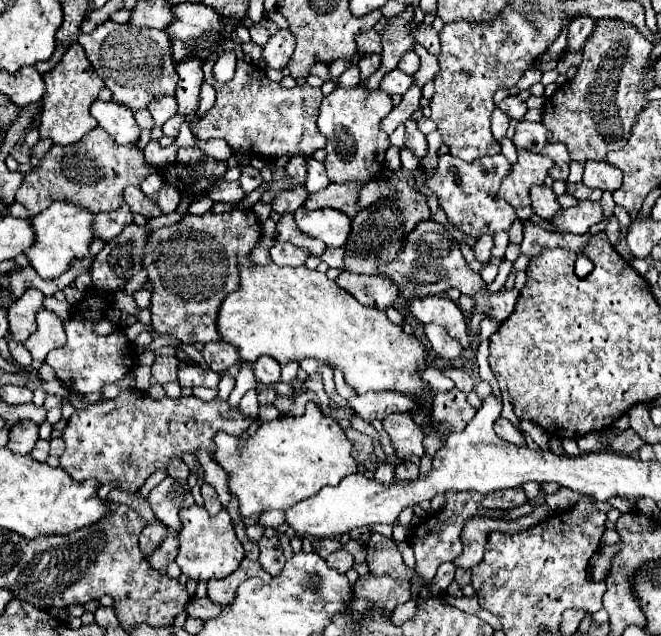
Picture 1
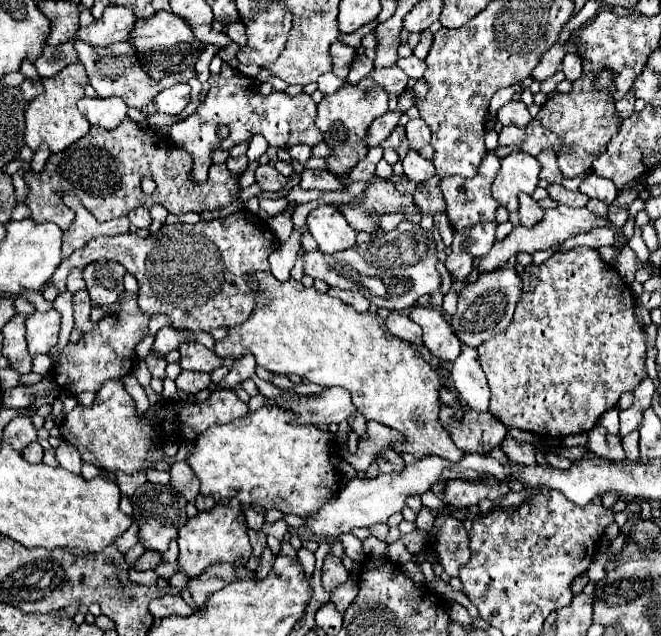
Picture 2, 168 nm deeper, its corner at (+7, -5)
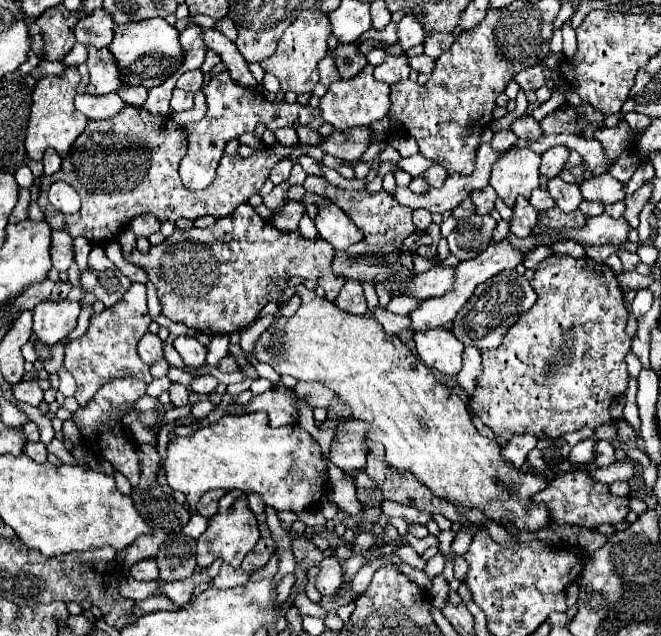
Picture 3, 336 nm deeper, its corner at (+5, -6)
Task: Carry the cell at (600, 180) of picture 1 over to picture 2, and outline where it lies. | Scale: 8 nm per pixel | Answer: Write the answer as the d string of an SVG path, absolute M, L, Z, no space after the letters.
M590 173L590 175L582 181L580 193L588 195L588 197L592 197L592 199L604 201L606 205L610 205L610 203L618 197L618 189L616 189L616 185L612 183L612 179L598 177L596 173Z

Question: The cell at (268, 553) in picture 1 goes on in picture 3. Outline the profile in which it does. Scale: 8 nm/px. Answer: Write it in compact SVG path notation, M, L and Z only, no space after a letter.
M222 564L222 570L220 570L220 574L214 578L214 586L216 588L232 588L232 586L238 586L238 584L246 584L248 580L250 580L250 576L252 573L244 572L242 568L238 568L238 570L232 570L230 566L226 566L226 564Z

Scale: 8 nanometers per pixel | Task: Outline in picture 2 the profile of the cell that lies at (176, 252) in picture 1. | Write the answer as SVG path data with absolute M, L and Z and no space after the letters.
M248 209L234 211L230 215L218 217L214 221L198 221L196 225L162 225L162 229L156 235L150 235L146 239L140 239L134 233L114 235L114 237L94 237L90 239L82 249L72 253L70 259L62 261L56 273L52 275L50 283L54 283L60 291L66 291L66 277L72 269L84 269L88 263L98 259L118 261L126 267L128 273L132 273L140 283L138 293L138 305L144 313L166 313L172 319L172 325L176 329L184 331L214 331L218 327L234 327L244 323L252 309L254 309L254 297L256 289L248 283L248 275L258 271L270 271L268 257L280 247L278 237L270 231L268 223L260 219L258 215L250 213Z

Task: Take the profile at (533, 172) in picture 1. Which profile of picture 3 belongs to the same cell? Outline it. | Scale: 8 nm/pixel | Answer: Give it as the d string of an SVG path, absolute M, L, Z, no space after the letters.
M530 148L508 150L492 166L490 186L512 208L518 196L530 198L530 192L540 186L540 154Z

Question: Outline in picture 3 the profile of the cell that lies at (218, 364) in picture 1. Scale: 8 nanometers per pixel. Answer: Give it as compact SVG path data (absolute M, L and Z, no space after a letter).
M178 336L174 340L174 348L182 356L184 364L196 366L196 368L206 364L206 352L208 352L208 348L202 346L194 336Z

